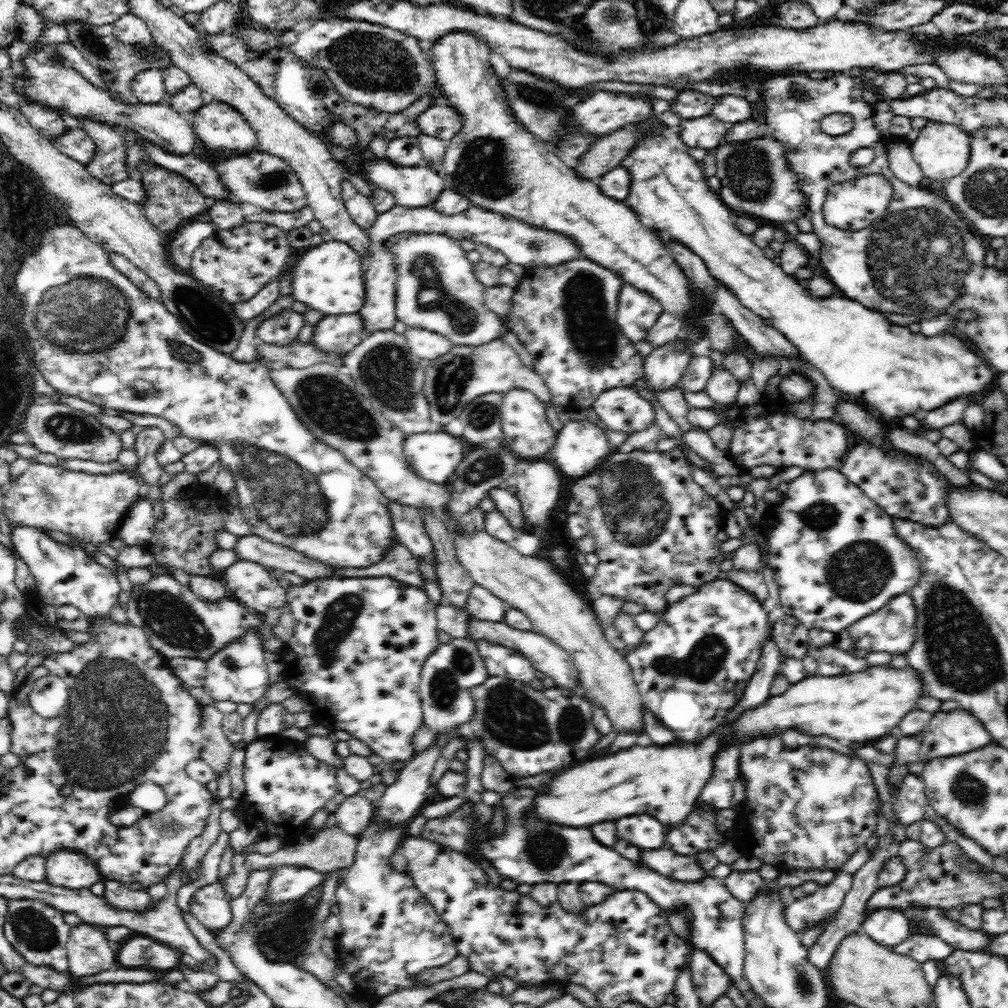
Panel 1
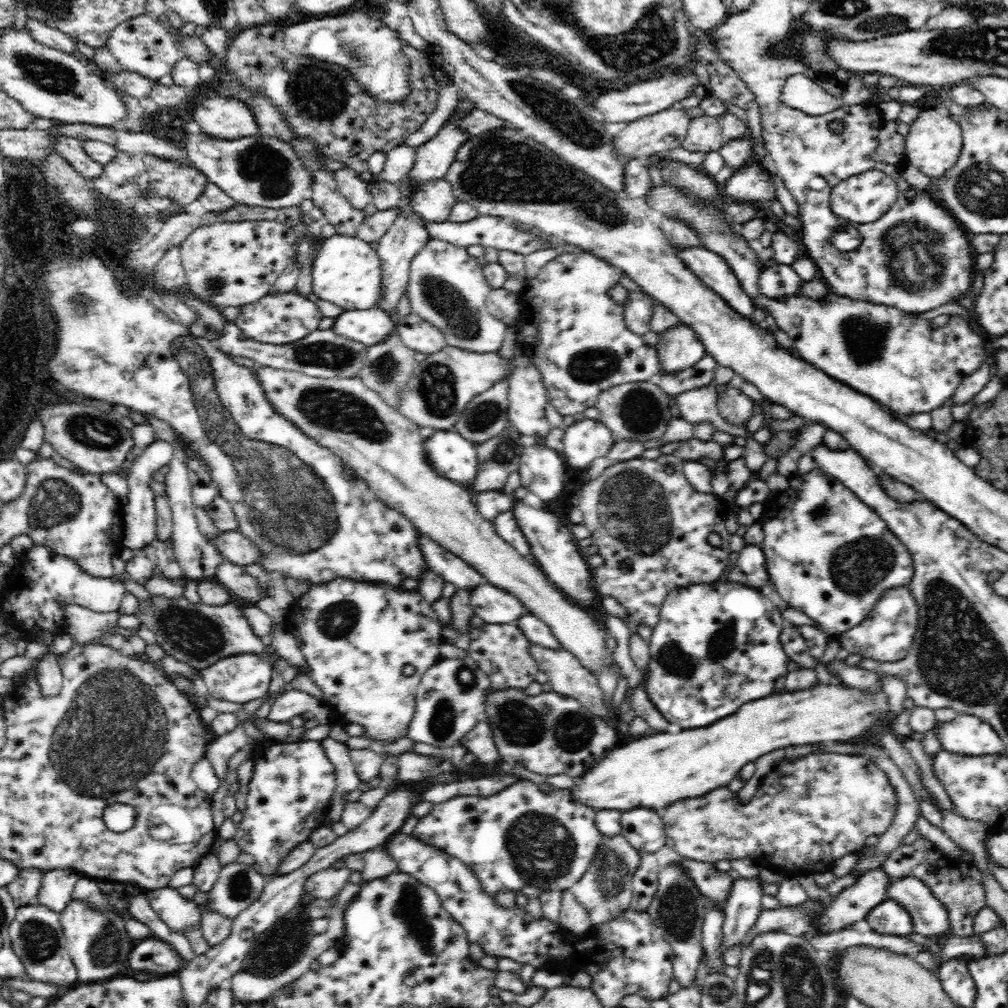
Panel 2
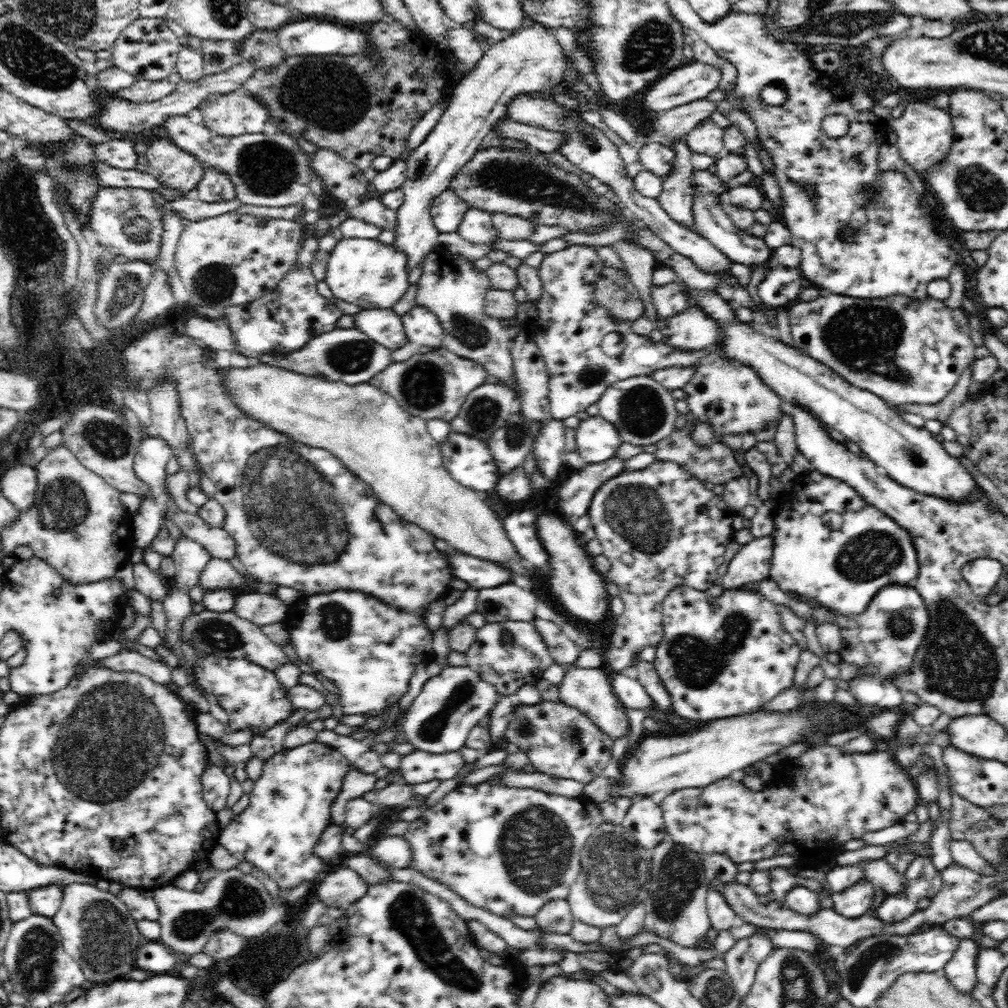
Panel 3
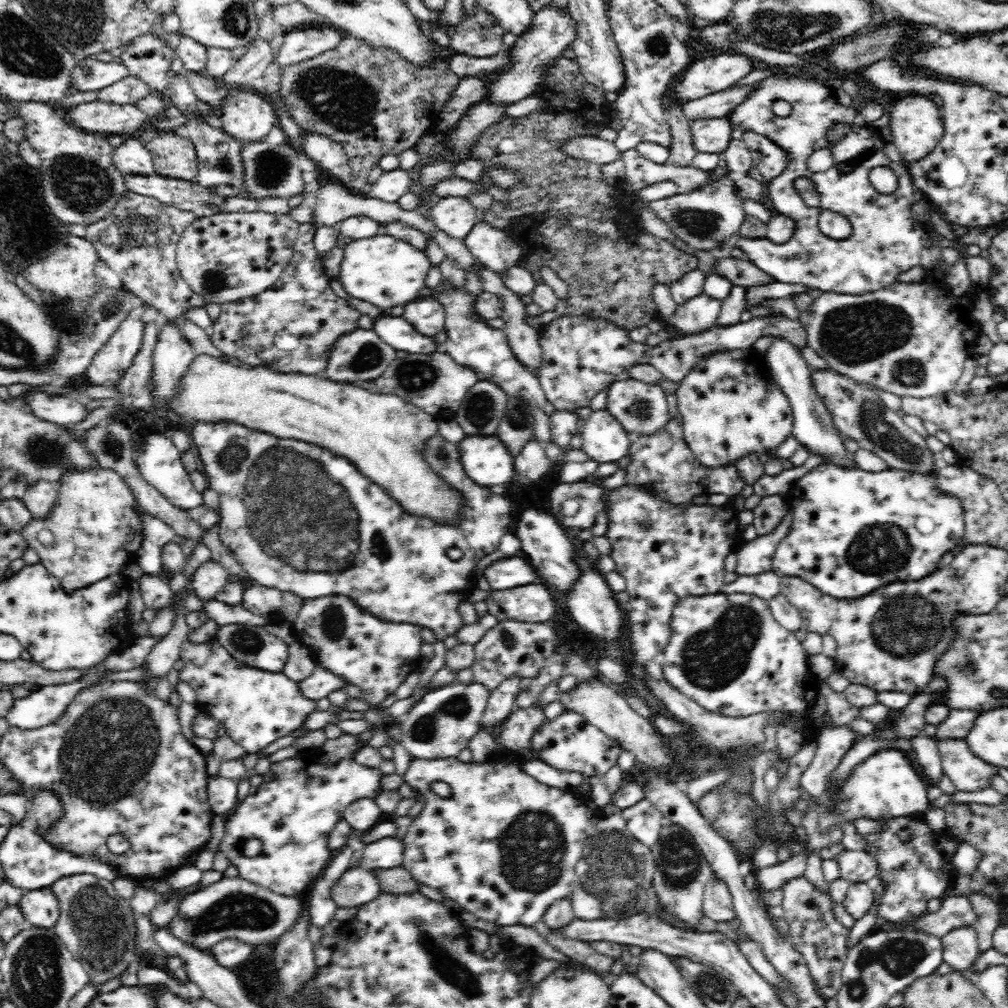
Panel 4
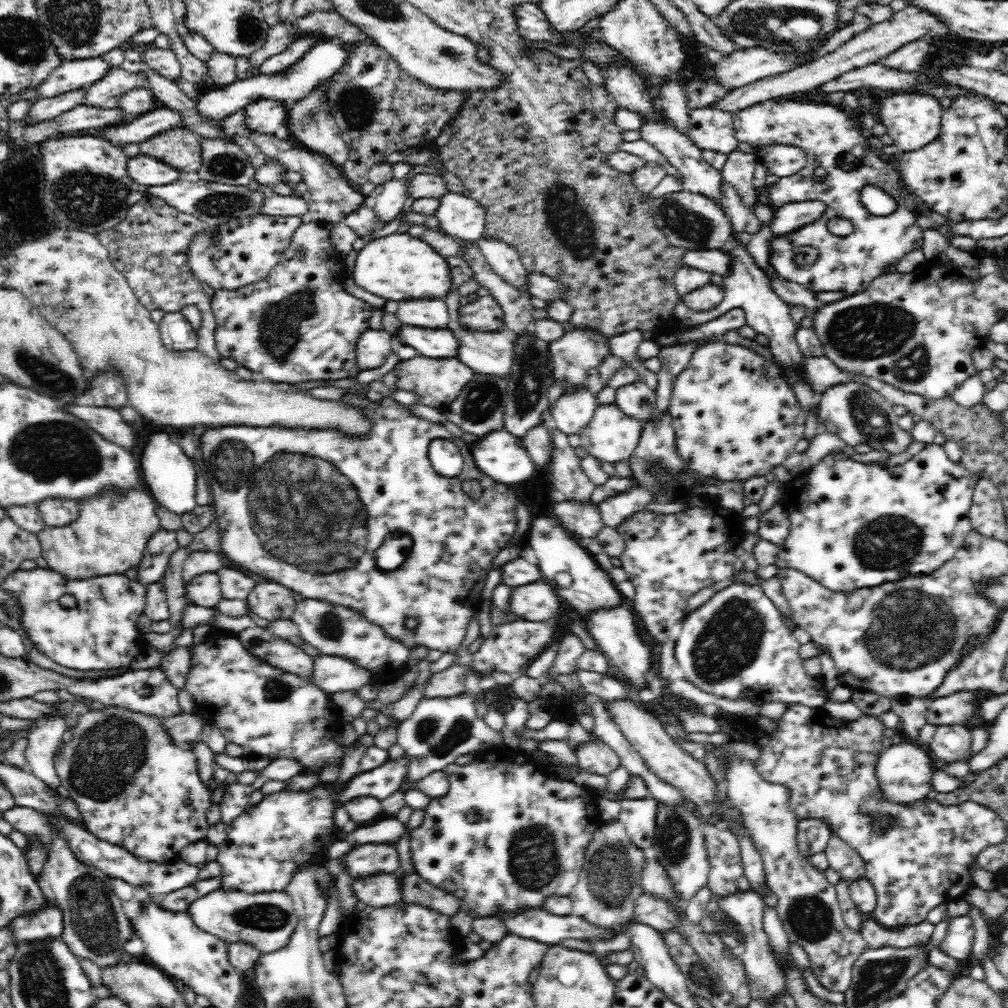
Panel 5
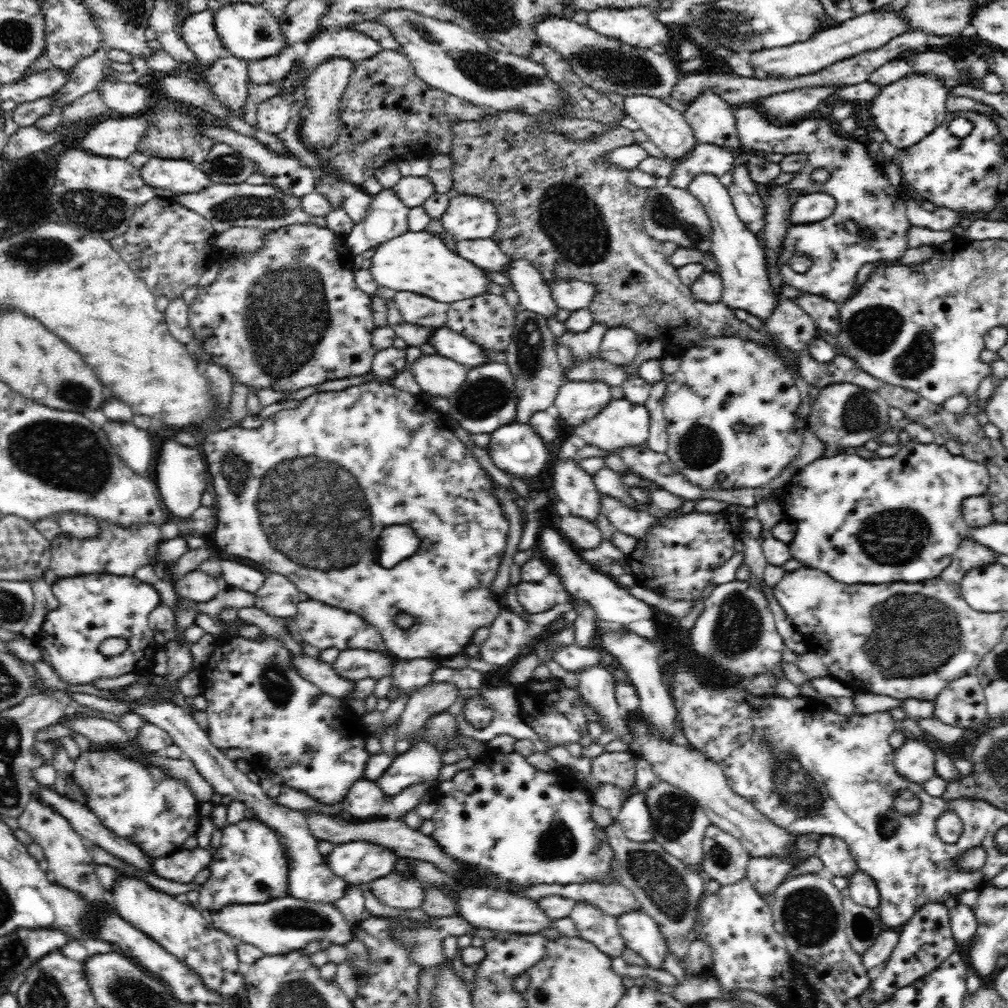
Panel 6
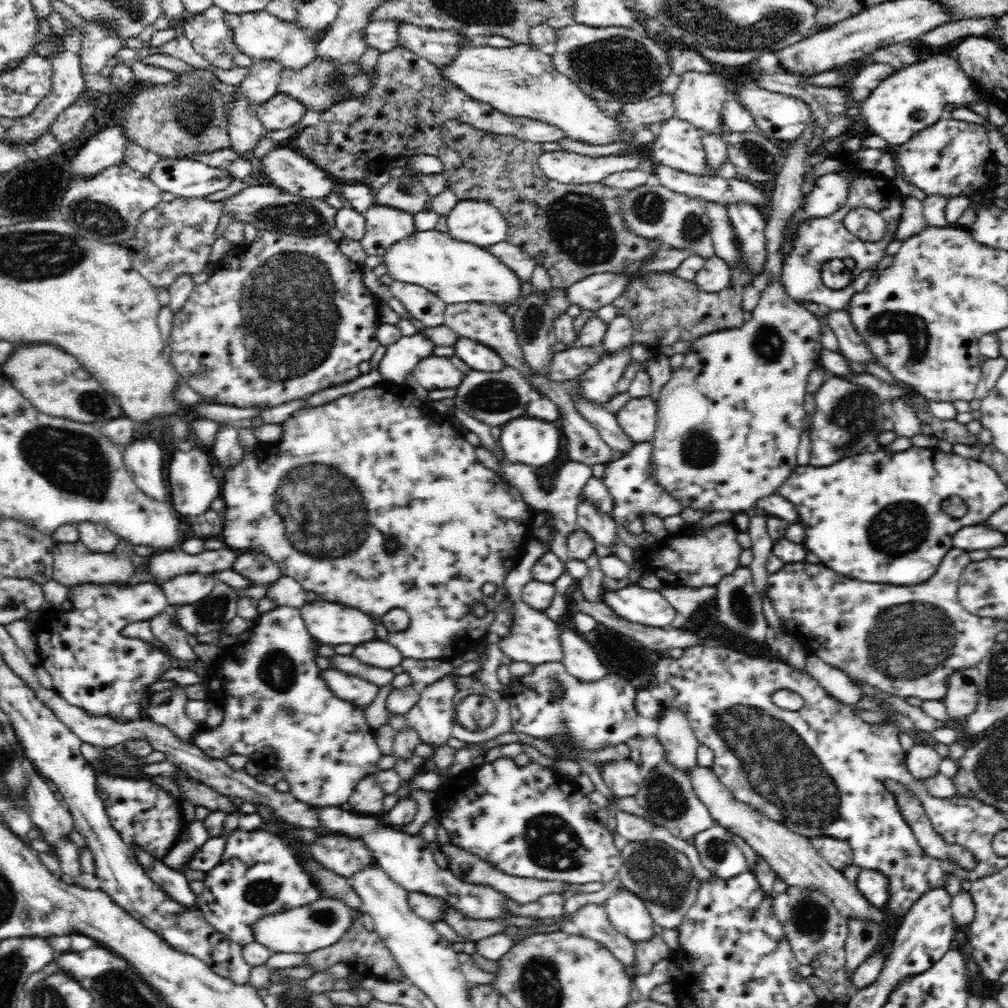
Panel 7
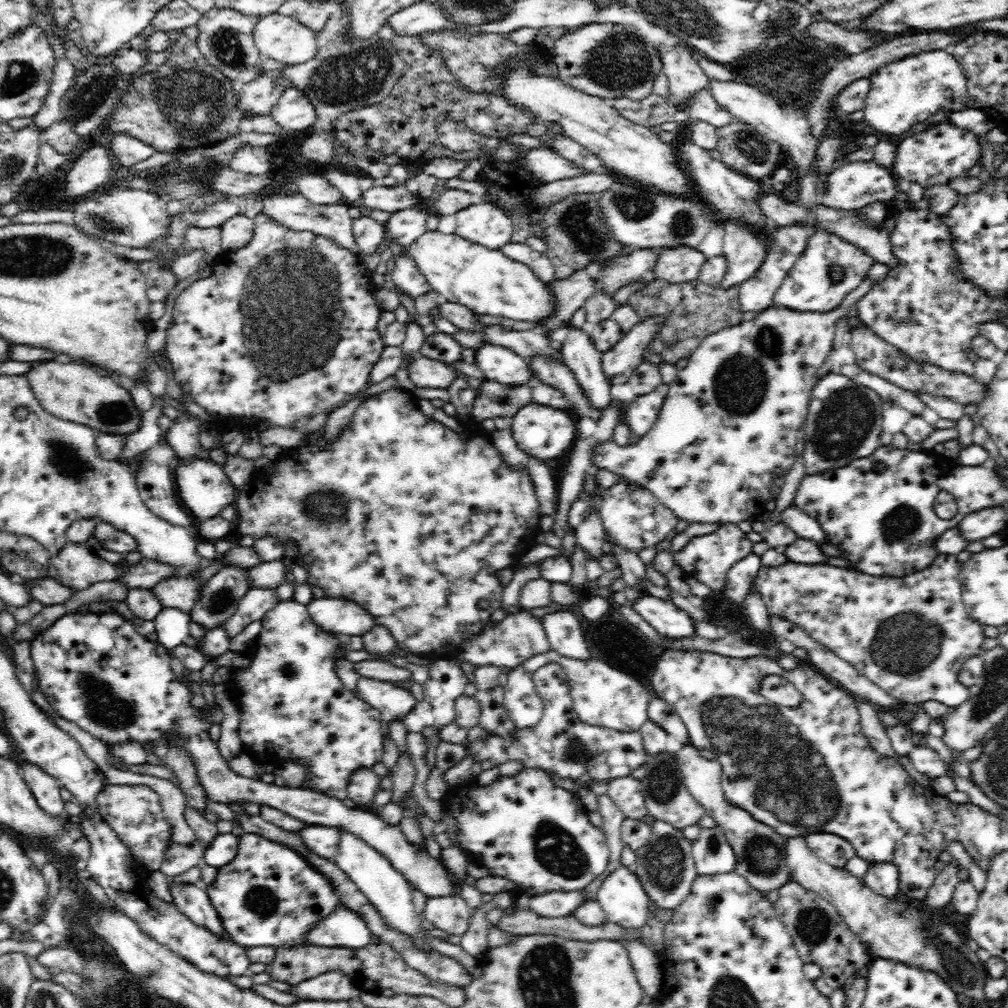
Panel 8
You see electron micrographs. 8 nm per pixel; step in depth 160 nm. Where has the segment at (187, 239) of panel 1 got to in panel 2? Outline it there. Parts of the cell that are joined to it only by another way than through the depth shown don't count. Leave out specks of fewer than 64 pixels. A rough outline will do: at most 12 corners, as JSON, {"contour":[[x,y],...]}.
{"contour":[[180,247],[170,248],[151,279],[156,288],[176,293],[186,287]]}

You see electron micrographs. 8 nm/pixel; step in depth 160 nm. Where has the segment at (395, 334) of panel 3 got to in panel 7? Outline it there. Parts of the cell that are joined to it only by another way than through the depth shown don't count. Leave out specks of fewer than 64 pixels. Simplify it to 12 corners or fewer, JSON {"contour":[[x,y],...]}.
{"contour":[[463,337],[452,347],[471,370],[507,365],[490,347]]}

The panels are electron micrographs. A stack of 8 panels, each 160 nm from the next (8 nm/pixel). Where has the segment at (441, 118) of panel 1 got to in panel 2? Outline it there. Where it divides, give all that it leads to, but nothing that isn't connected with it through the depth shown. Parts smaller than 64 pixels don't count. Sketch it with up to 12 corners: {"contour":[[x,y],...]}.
{"contour":[[478,108],[455,111],[444,125],[468,135],[507,126]]}

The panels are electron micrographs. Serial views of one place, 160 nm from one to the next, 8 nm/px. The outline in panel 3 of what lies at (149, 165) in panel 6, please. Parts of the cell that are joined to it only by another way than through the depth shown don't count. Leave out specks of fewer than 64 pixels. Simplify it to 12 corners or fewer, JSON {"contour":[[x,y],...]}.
{"contour":[[126,137],[93,144],[94,154],[110,167],[136,166],[134,143]]}

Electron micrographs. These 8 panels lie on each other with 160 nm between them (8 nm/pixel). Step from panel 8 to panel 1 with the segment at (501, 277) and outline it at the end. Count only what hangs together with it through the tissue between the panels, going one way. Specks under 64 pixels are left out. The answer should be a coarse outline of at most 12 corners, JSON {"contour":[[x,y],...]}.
{"contour":[[311,246],[284,272],[290,297],[324,316],[364,304],[361,257]]}

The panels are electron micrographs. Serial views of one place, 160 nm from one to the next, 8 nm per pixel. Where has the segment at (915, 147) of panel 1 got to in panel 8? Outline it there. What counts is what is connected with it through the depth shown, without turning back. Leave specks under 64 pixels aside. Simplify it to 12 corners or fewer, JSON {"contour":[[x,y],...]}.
{"contour":[[955,56],[875,70],[863,122],[902,136],[938,110],[977,108]]}

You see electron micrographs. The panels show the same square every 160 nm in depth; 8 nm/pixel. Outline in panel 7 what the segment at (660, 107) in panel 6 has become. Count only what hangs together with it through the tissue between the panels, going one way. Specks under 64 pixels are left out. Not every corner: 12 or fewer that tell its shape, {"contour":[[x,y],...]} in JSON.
{"contour":[[673,115],[654,124],[653,162],[708,173],[703,133]]}

